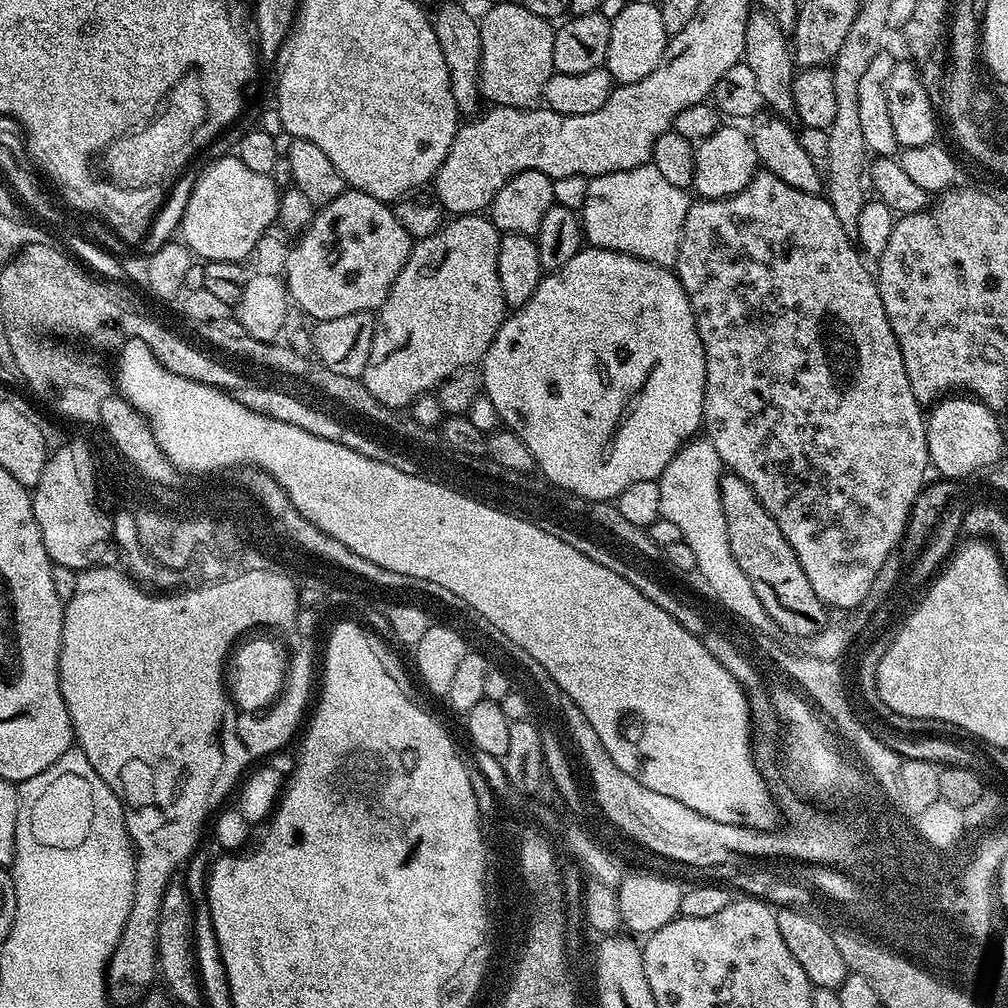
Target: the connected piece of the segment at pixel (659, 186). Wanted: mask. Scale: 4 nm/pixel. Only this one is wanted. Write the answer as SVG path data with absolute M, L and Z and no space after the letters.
M651 162L634 170L618 170L610 174L593 176L588 181L585 202L582 207L582 236L591 247L621 252L663 268L675 269L678 246L682 242L682 226L690 196L685 189L672 185Z

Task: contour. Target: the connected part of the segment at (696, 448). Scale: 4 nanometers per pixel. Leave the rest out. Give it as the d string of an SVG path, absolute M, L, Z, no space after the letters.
M707 438L689 440L678 449L674 458L670 458L666 470L662 470L658 478L662 490L660 515L678 526L681 540L690 546L694 554L699 579L713 592L718 602L750 626L768 634L774 628L770 614L766 614L762 602L758 602L758 594L754 594L754 586L750 586L750 578L742 574L742 566L738 566L738 562L734 562L734 554L730 554L730 534L726 534L726 514L722 514L720 497L721 475L718 450L714 450L712 443Z

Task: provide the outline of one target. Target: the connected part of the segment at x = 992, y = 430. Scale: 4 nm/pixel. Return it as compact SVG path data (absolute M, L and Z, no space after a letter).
M968 394L937 403L926 416L931 467L937 468L941 477L955 482L962 481L963 476L972 476L980 471L983 473L991 468L1005 455L1004 432L996 416L993 409Z

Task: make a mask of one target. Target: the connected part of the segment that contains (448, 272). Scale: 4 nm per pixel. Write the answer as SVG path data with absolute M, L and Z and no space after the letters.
M484 214L449 219L434 234L415 241L406 266L398 274L386 302L375 313L376 329L362 381L377 405L407 409L420 396L438 389L444 380L483 361L490 342L506 319L502 282L498 282L498 246L501 231Z

